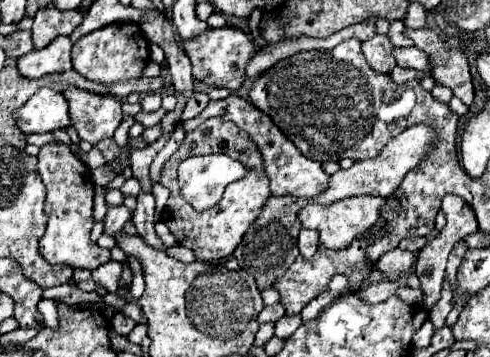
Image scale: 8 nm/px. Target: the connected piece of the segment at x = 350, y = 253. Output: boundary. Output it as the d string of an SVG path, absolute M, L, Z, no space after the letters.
M377 230L377 232L373 234L373 238L369 238L369 240L365 240L365 238L355 240L355 244L351 244L351 246L345 248L343 252L335 252L335 250L329 250L329 248L319 246L317 254L315 254L311 260L307 260L307 258L303 258L303 256L297 256L297 260L287 268L285 276L279 278L279 280L273 284L273 288L281 294L281 304L285 306L287 316L299 314L299 312L303 310L303 306L307 306L315 296L319 296L321 292L325 292L331 276L335 276L335 274L347 276L347 280L349 280L349 290L355 292L355 290L361 286L361 282L373 272L373 266L367 264L365 248L367 248L375 238L379 238L379 236L383 236L383 230Z

